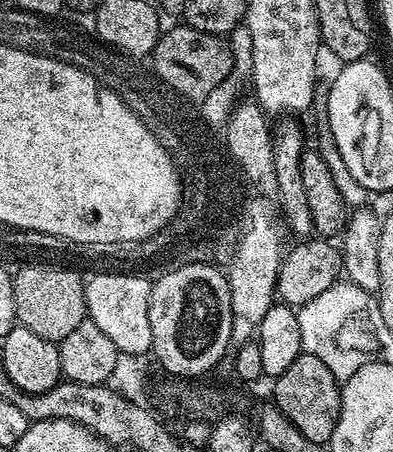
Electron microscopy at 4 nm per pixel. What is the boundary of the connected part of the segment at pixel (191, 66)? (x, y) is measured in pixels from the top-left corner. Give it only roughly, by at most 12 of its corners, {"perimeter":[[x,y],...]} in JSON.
{"perimeter":[[167,27],[154,47],[155,77],[186,102],[231,79],[223,37]]}

